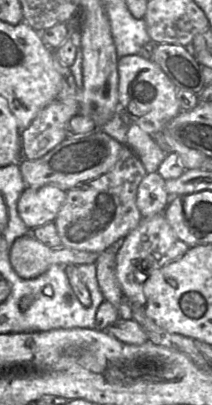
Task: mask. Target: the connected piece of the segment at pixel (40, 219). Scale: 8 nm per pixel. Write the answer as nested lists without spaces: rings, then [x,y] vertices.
[[[54,185],[26,187],[17,202],[17,212],[31,230],[54,222],[65,201],[67,191]]]

